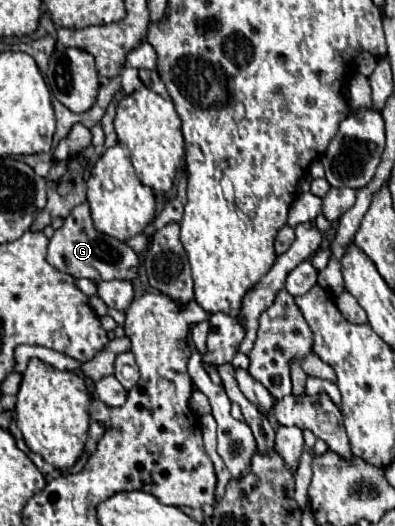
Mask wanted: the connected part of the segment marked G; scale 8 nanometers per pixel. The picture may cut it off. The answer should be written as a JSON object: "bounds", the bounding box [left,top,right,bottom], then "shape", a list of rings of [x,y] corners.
{"bounds":[47,202,139,284],"shape":[[[87,202],[79,204],[65,218],[65,224],[59,230],[55,230],[55,236],[48,244],[47,261],[61,272],[65,272],[73,278],[87,278],[93,284],[107,282],[113,278],[125,278],[131,282],[137,278],[137,268],[139,268],[137,254],[125,242],[105,236],[93,228],[91,210],[89,210]]]}

